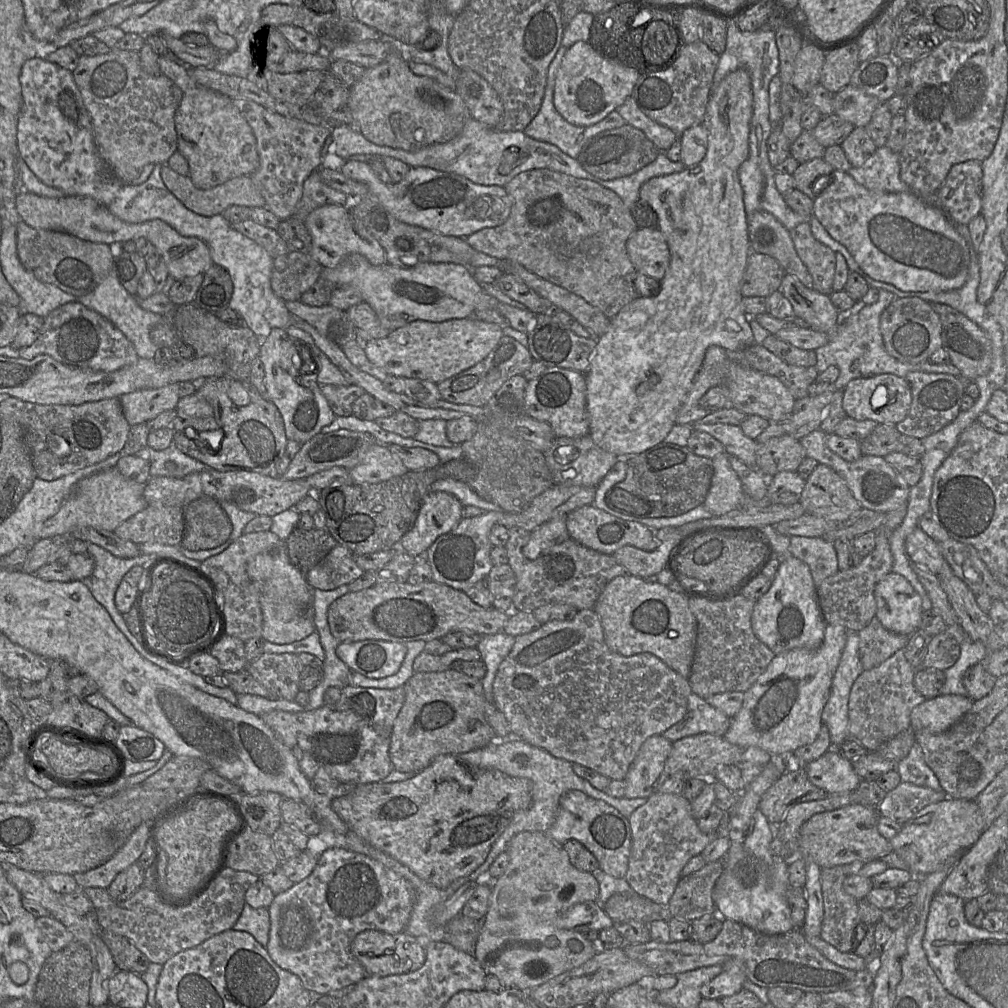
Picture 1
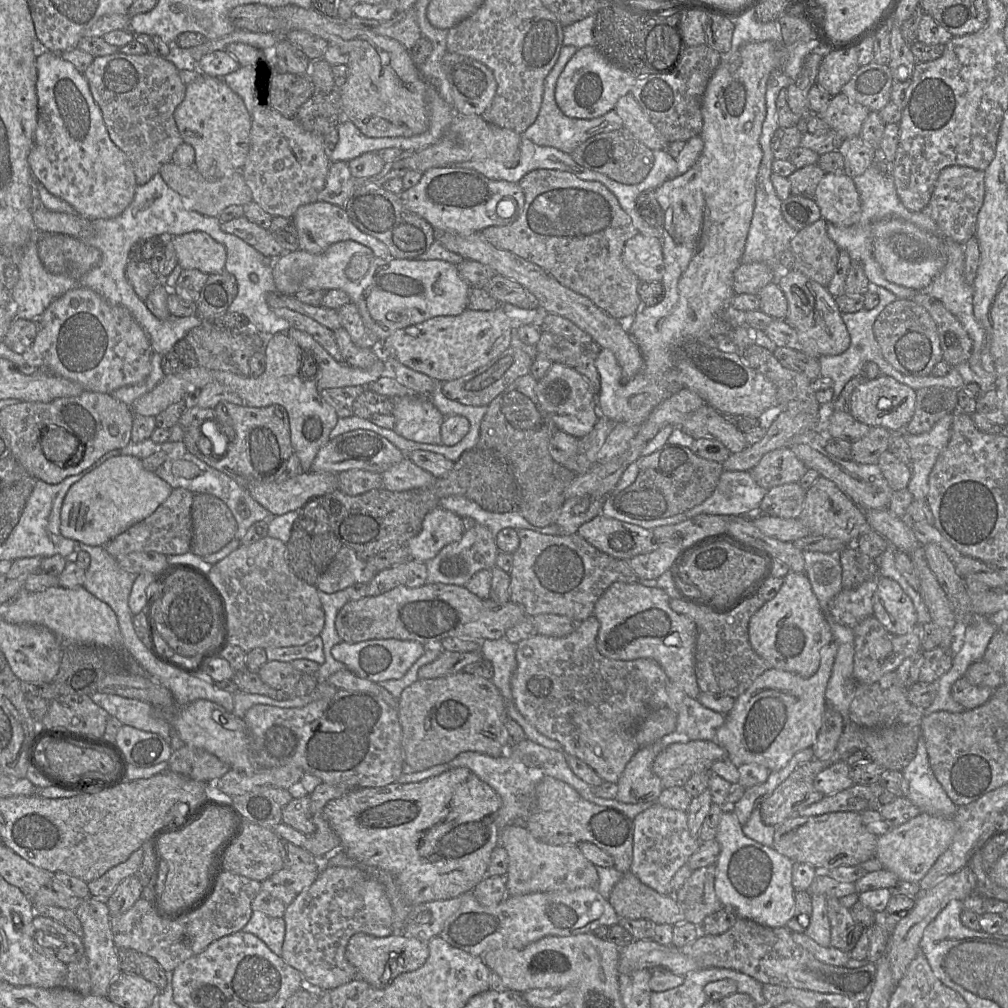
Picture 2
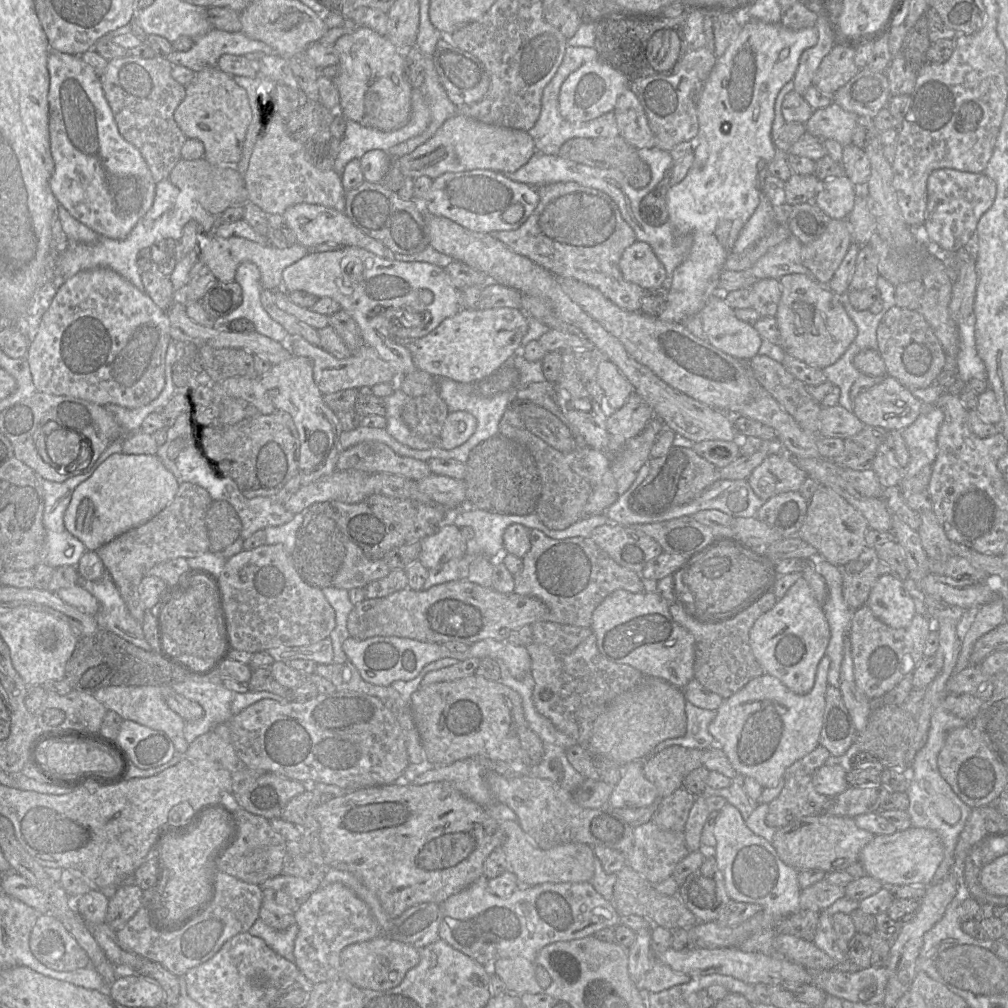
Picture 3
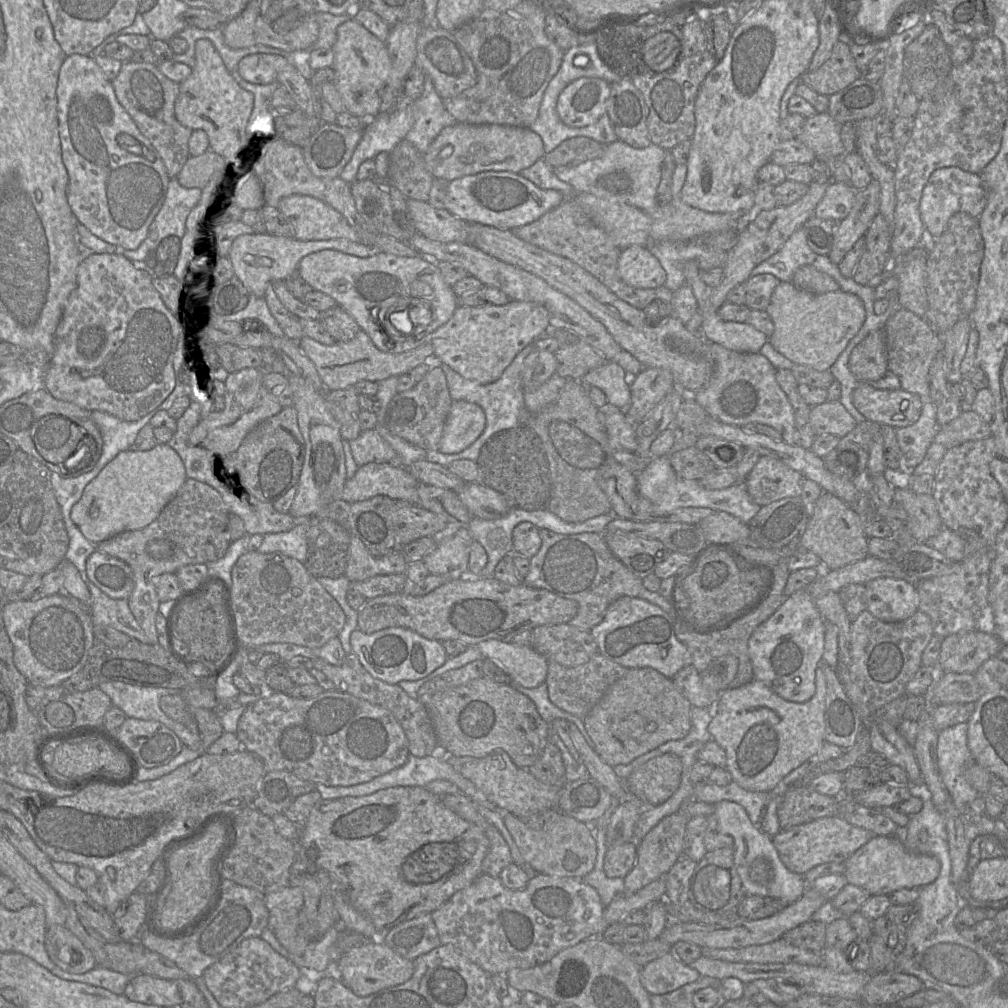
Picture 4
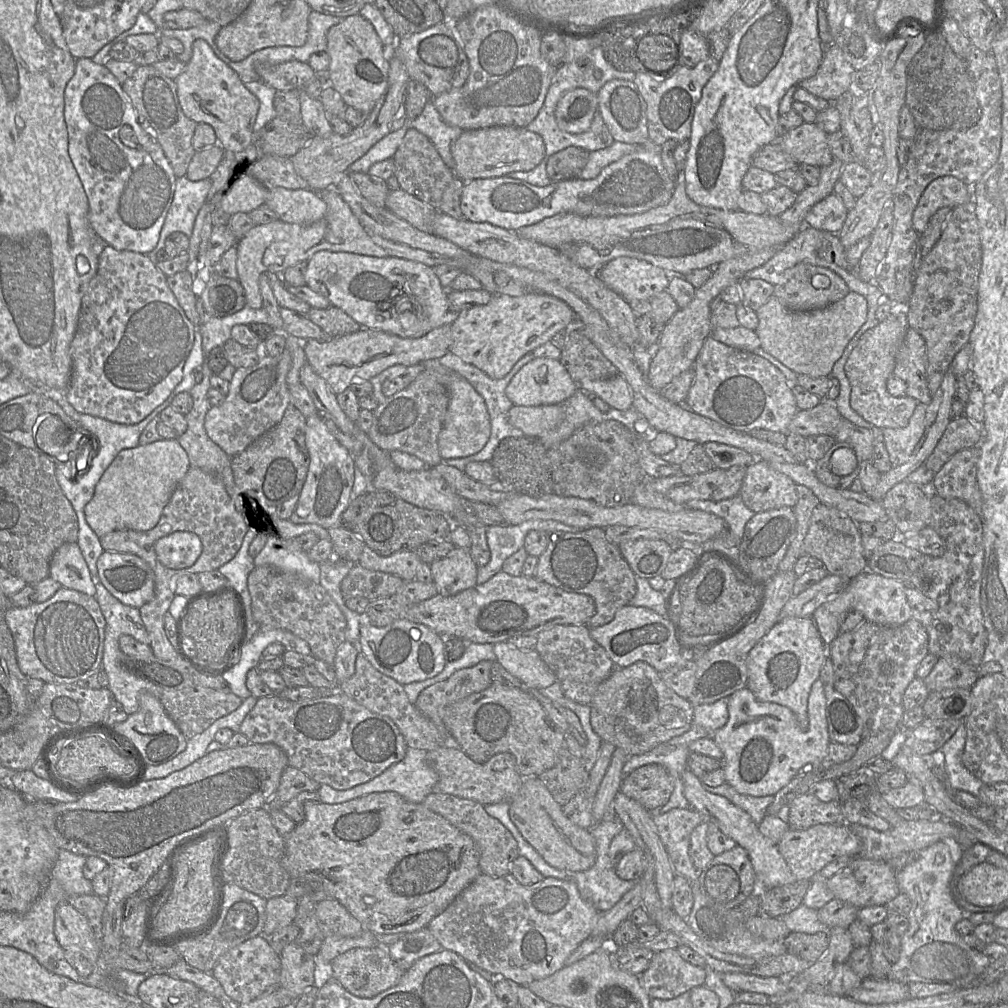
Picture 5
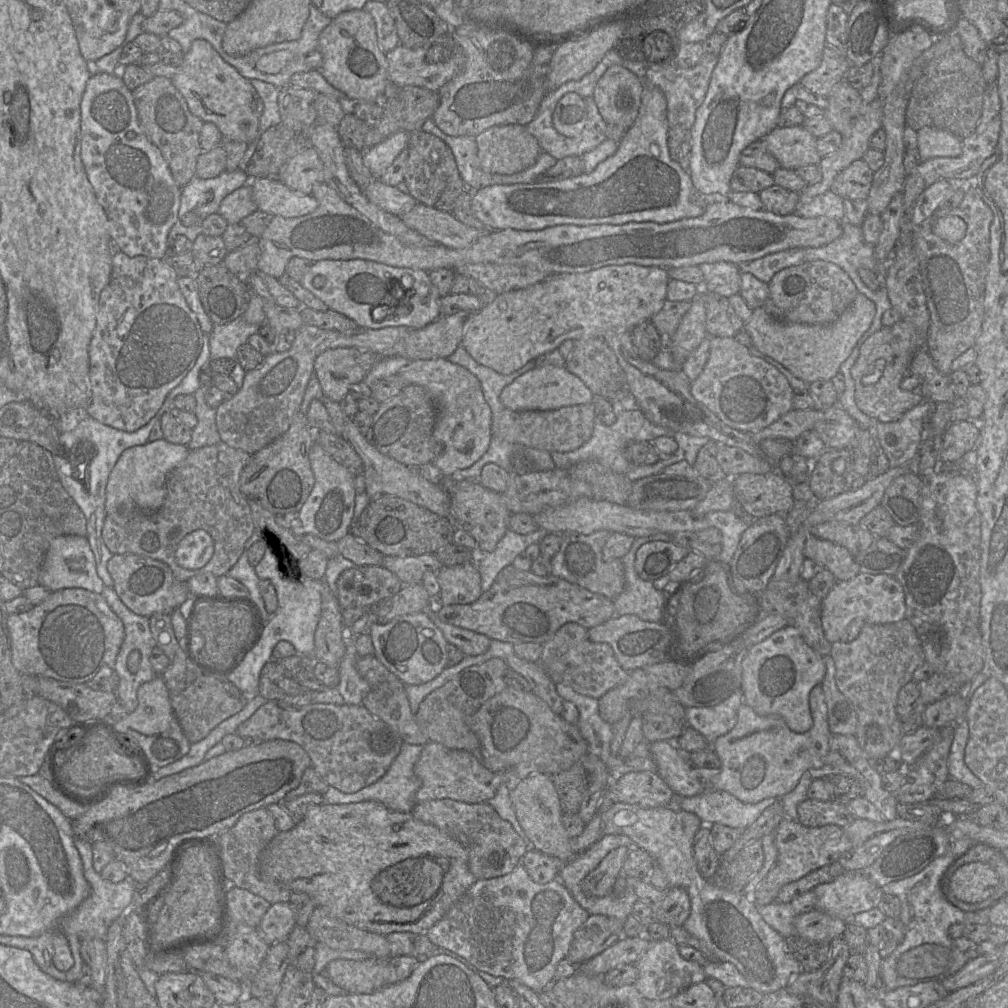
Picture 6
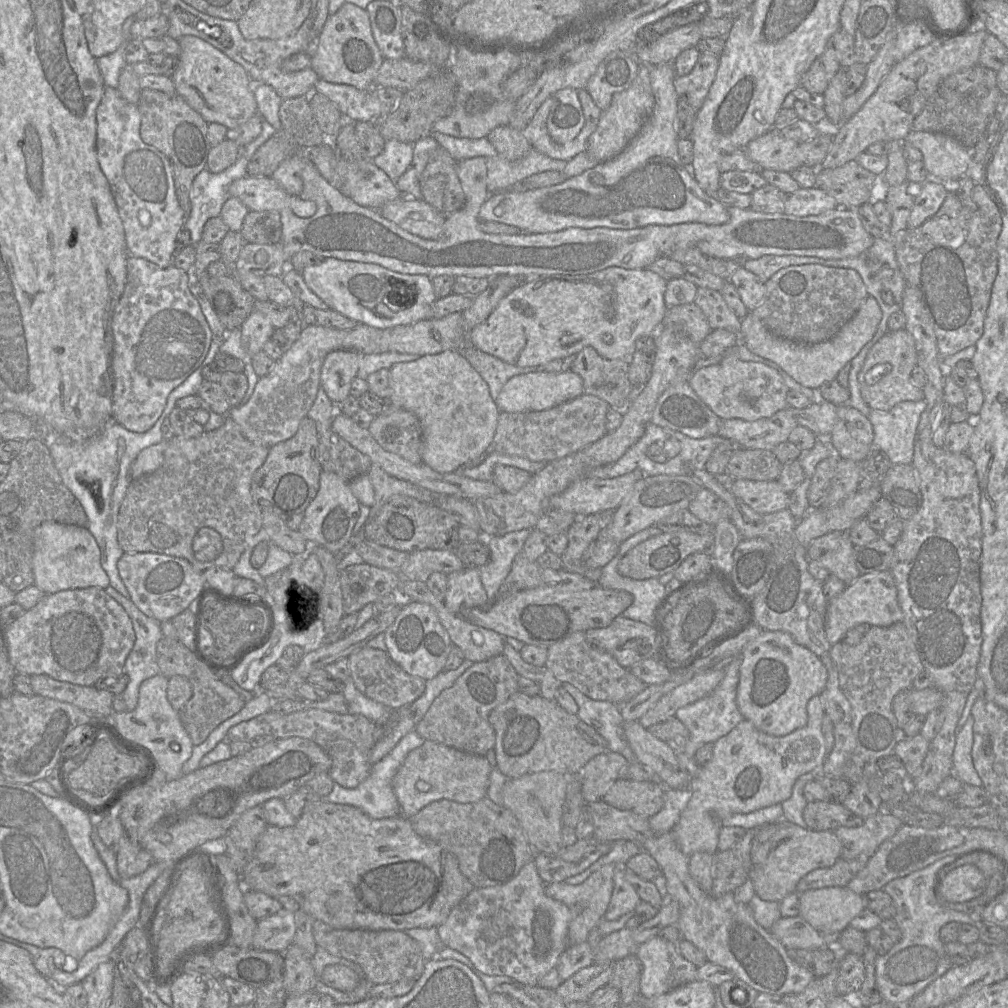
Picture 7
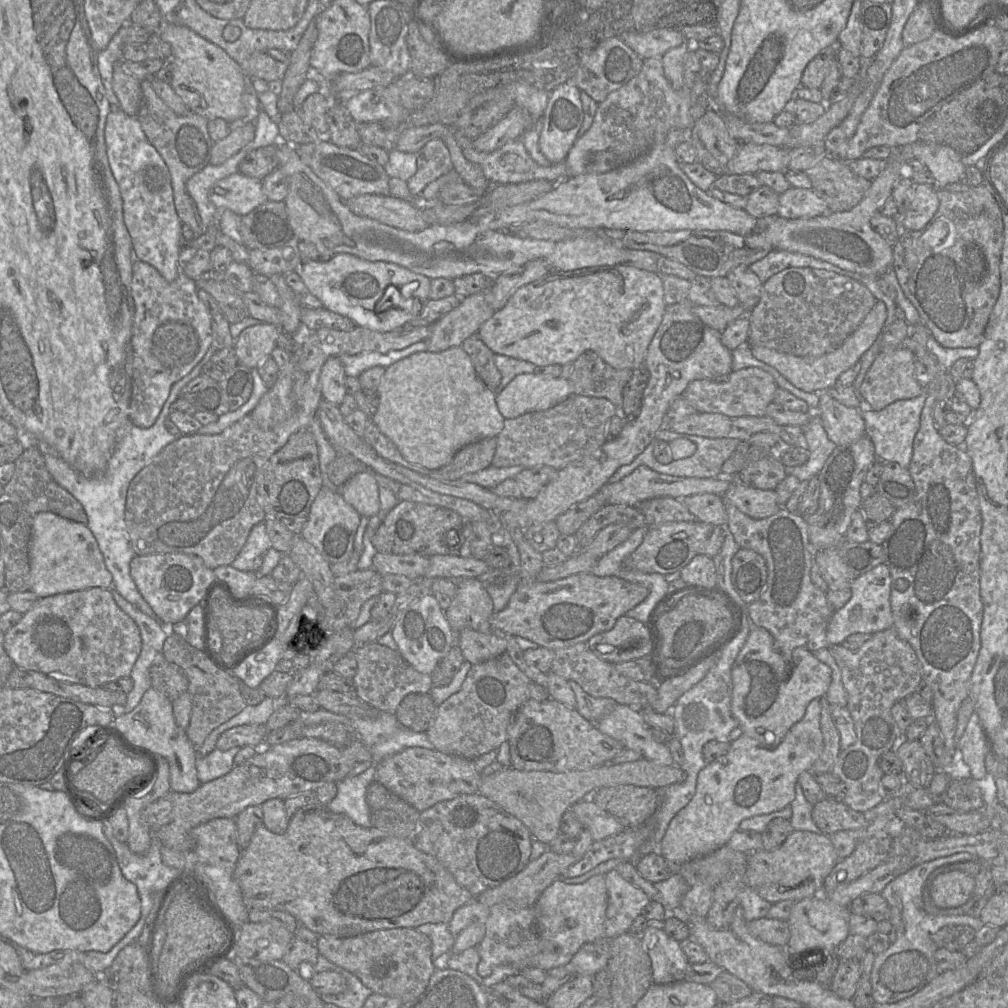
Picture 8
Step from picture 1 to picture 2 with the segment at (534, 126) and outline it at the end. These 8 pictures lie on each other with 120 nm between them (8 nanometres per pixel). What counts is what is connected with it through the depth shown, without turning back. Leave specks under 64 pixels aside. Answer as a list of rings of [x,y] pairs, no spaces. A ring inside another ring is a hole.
[[[563,46],[561,48],[559,57],[544,80],[544,91],[542,97],[542,103],[540,110],[535,121],[521,134],[539,146],[549,146],[554,147],[566,154],[571,154],[571,152],[582,142],[588,138],[600,134],[602,132],[610,132],[613,130],[618,130],[623,127],[621,118],[617,115],[615,110],[611,110],[606,114],[593,118],[593,119],[577,119],[570,118],[564,115],[555,101],[555,86],[556,82],[564,70],[568,61],[577,52],[578,48],[574,46]]]

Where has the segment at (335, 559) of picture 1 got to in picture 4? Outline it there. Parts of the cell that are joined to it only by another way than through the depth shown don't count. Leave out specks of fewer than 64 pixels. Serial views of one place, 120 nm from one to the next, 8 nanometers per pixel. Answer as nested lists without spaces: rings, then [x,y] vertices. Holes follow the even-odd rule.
[[[350,537],[348,544],[348,562],[344,576],[350,582],[360,582],[377,575],[405,574],[408,563],[401,552],[384,557],[373,557],[362,541]]]

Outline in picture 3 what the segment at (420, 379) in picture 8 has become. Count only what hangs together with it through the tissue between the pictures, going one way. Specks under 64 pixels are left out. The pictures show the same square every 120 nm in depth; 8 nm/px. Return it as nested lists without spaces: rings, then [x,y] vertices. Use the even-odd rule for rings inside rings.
[[[457,411],[448,414],[439,438],[439,446],[452,450],[464,444],[475,432],[476,418],[466,412]]]

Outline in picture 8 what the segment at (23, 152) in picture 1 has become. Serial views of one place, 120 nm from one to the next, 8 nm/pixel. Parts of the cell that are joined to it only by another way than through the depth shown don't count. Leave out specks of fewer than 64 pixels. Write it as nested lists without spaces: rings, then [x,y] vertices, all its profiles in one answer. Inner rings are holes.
[[[114,108],[108,114],[104,137],[109,166],[123,202],[123,219],[131,237],[133,256],[152,265],[168,282],[172,282],[181,271],[178,258],[182,222],[174,204],[169,169],[148,141],[138,119],[120,108]]]

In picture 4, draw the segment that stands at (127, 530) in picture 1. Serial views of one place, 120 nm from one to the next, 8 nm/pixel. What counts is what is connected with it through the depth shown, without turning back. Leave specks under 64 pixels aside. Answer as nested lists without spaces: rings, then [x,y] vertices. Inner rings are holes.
[[[187,478],[177,495],[149,525],[139,530],[120,533],[96,545],[96,550],[118,558],[130,566],[134,588],[127,599],[128,605],[150,644],[159,644],[155,622],[161,603],[153,585],[153,578],[165,573],[176,573],[185,565],[206,564],[223,558],[232,543],[228,528],[229,514],[221,494],[216,489]]]

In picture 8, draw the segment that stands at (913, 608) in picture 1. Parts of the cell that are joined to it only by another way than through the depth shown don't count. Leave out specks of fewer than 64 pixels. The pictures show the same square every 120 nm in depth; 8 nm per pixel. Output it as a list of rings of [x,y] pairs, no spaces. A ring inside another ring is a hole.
[[[884,563],[857,576],[851,583],[850,590],[850,600],[842,608],[834,611],[829,620],[827,640],[831,646],[841,645],[848,636],[855,633],[875,634],[893,627],[890,604],[891,575]]]

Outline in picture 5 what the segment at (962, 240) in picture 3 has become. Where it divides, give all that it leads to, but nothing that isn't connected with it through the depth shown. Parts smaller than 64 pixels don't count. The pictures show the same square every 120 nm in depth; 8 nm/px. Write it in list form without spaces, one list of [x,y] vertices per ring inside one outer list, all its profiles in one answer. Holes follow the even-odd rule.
[[[945,175],[934,179],[923,192],[913,214],[913,225],[919,234],[926,230],[931,217],[941,208],[955,207],[972,198],[972,187],[962,180]]]

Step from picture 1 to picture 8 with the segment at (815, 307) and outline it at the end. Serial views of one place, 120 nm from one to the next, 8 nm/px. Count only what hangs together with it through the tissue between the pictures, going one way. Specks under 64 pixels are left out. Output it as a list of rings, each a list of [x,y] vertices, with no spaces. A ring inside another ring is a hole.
[[[877,300],[857,330],[853,332],[837,350],[818,358],[802,358],[761,346],[752,346],[751,352],[756,359],[774,367],[798,389],[805,392],[821,393],[836,383],[843,372],[860,361],[863,354],[873,345],[877,337],[882,333],[886,318],[886,306],[882,301]]]

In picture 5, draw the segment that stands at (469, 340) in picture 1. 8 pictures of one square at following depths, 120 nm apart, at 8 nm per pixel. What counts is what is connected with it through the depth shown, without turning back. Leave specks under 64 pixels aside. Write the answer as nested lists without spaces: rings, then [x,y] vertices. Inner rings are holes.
[[[526,293],[522,296],[494,295],[485,305],[474,306],[450,317],[452,343],[449,352],[464,362],[474,365],[494,380],[505,377],[528,352],[551,341],[562,330],[580,329],[575,313],[564,301],[544,293]]]

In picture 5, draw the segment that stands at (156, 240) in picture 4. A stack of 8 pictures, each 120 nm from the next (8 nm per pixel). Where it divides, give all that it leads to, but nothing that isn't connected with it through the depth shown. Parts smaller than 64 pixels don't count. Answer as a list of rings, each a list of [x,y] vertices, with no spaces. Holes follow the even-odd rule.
[[[186,176],[177,178],[173,201],[161,229],[159,242],[151,252],[155,253],[156,261],[168,260],[165,253],[165,241],[173,232],[181,232],[191,237],[196,217],[206,202],[211,180],[191,181]]]

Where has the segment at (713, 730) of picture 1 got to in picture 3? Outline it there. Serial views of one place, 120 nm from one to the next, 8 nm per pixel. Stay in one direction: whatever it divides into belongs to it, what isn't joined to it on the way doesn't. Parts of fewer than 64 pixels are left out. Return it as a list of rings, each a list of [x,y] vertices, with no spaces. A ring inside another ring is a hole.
[[[686,701],[685,713],[687,717],[687,730],[685,735],[660,742],[653,749],[650,756],[673,745],[700,750],[706,750],[715,745],[714,737],[710,734],[708,726],[715,719],[717,715],[716,710],[702,709]]]

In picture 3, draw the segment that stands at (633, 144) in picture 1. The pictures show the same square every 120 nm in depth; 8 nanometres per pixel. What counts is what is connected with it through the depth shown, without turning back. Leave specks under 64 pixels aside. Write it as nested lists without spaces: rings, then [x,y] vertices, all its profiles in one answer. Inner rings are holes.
[[[620,135],[600,138],[572,138],[562,144],[558,156],[588,166],[619,170],[629,185],[635,189],[645,187],[651,179],[649,166],[639,157],[637,149],[628,144]]]

